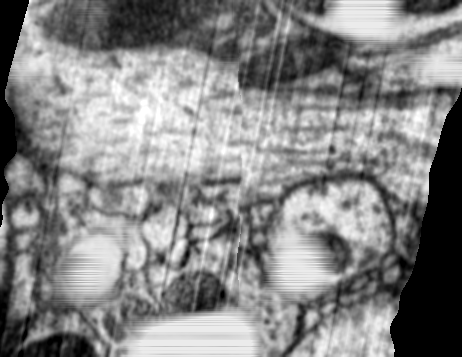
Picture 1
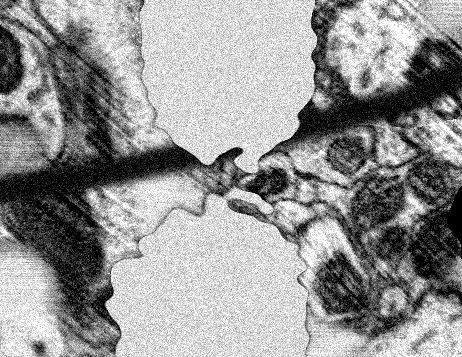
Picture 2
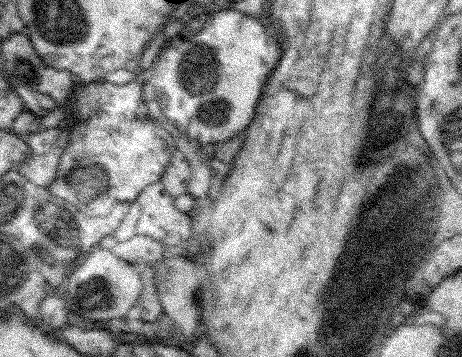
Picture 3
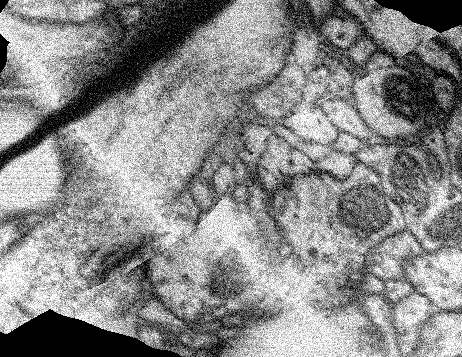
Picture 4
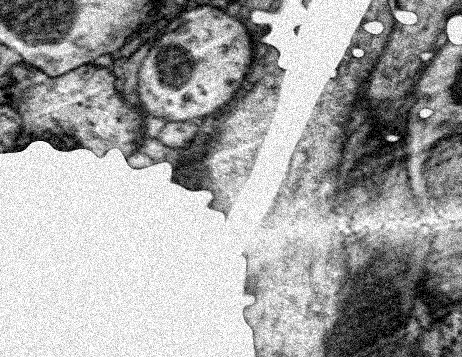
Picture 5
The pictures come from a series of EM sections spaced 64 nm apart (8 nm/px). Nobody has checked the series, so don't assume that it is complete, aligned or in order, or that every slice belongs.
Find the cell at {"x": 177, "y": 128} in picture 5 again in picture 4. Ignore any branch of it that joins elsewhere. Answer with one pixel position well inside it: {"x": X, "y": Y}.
{"x": 184, "y": 203}

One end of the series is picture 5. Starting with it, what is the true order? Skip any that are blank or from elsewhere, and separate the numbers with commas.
5, 1, 4, 3, 2

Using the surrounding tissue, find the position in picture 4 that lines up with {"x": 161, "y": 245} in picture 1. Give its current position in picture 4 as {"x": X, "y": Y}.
{"x": 332, "y": 142}

